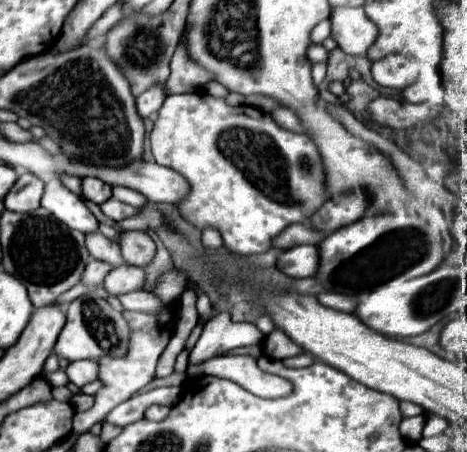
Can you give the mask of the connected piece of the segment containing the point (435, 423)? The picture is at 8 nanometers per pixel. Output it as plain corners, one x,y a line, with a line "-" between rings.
430,414
422,434
424,436
436,436
436,434
442,434
446,428
448,428
448,420
446,418
436,418
436,414

